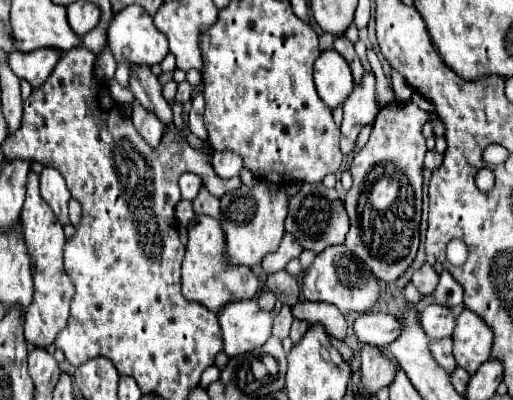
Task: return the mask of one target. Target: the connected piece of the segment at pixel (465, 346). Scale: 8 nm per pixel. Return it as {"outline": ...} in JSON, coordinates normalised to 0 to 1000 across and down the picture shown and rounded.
{"outline":[[[906,773],[891,793],[883,853],[891,913],[922,938],[934,913],[953,898],[961,868],[961,828],[953,823],[953,813],[945,813],[945,803],[938,803],[938,793],[930,793],[930,783]]]}

